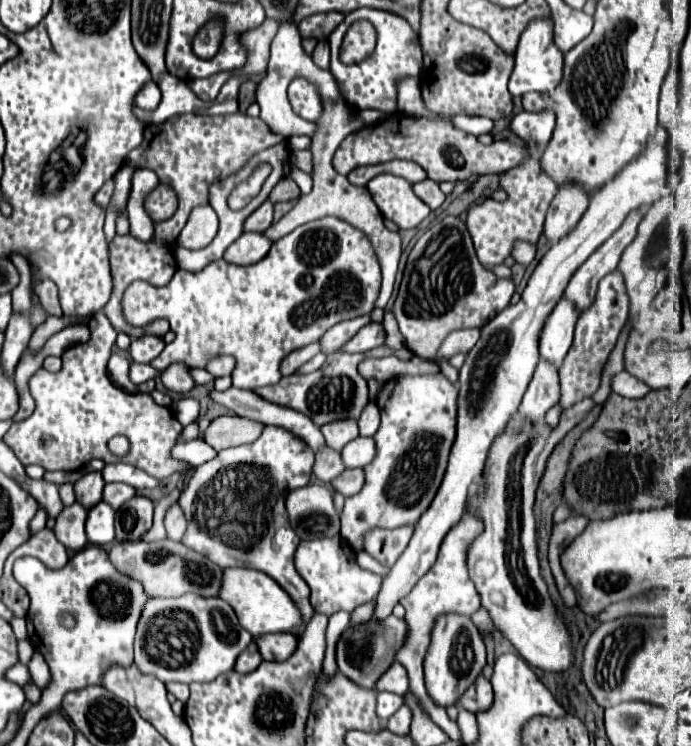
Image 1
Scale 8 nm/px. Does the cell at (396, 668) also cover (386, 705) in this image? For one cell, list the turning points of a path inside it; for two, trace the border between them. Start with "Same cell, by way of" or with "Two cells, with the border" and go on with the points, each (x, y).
Two cells, with the border (376, 691), (393, 692), (393, 694), (398, 694), (399, 696), (404, 697)

